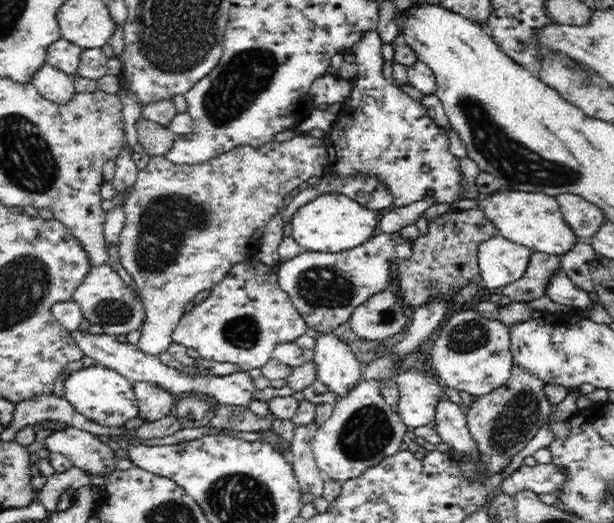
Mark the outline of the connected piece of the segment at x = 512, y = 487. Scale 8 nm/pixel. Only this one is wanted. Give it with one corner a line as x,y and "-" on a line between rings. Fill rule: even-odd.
537,464
534,467
521,466
509,474
497,492
503,491
507,495
514,496
518,491
529,490
535,493
552,493
564,482
564,475
560,475
562,469
554,469
550,464

